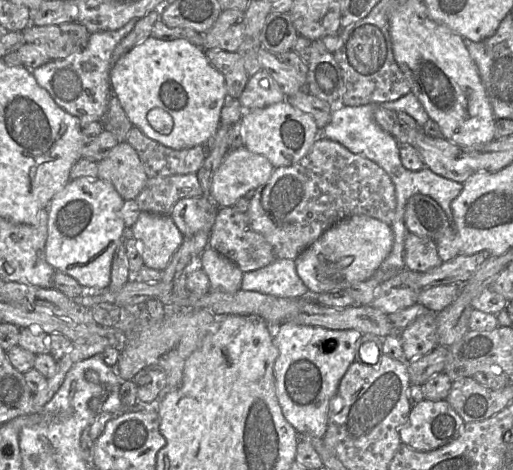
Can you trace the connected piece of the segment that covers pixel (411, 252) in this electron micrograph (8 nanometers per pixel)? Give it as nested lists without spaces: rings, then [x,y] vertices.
[[[410,232],[404,241],[403,257],[405,267],[412,271],[427,272],[443,263],[435,241]]]

